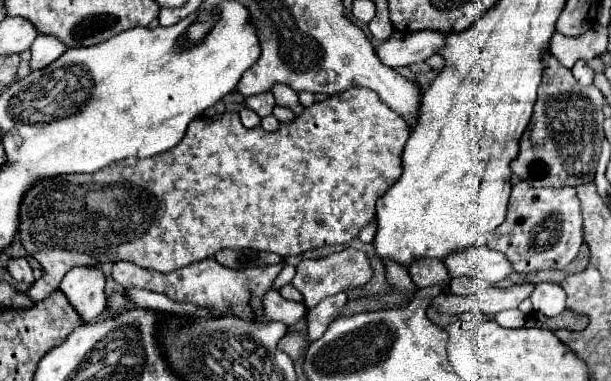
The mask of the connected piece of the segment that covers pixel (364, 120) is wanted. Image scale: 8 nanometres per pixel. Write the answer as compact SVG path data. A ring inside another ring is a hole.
M351 87L347 91L327 97L325 101L317 101L311 107L305 107L305 111L301 115L297 115L293 121L279 123L279 129L275 133L269 133L261 127L245 129L245 125L241 125L237 113L199 117L189 123L183 141L165 153L159 153L159 155L153 155L147 159L129 157L125 161L117 161L117 163L93 173L93 175L65 175L65 177L41 181L39 185L35 185L29 191L29 195L25 197L25 201L21 205L19 237L27 249L27 255L35 257L43 265L43 277L31 285L27 295L35 303L45 299L51 291L55 291L59 287L59 281L63 279L63 275L69 269L79 267L79 265L99 265L99 263L107 263L107 261L115 263L115 261L123 259L123 261L131 261L145 269L153 269L159 273L171 273L189 263L195 263L195 261L201 261L207 257L215 257L215 253L223 251L223 249L255 249L255 251L269 251L269 253L275 253L281 257L289 257L289 255L301 255L305 251L313 251L323 245L345 245L351 239L355 239L359 235L359 231L375 219L375 201L401 177L401 173L403 173L401 155L403 155L409 133L411 133L411 129L407 127L407 123L395 111L391 111L387 105L383 105L373 91L363 89L363 87Z

